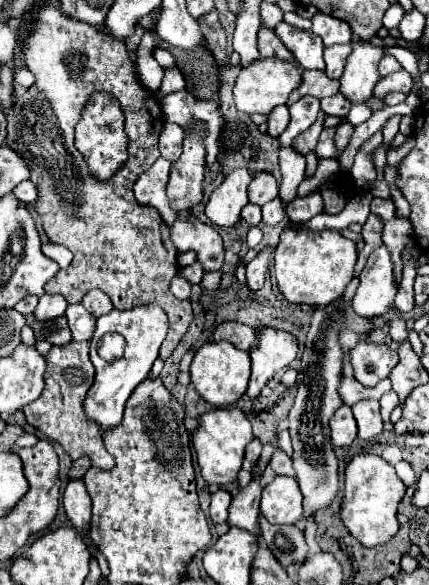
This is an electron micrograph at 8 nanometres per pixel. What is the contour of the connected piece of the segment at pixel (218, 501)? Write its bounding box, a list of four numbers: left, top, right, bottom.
[209,489,231,523]

